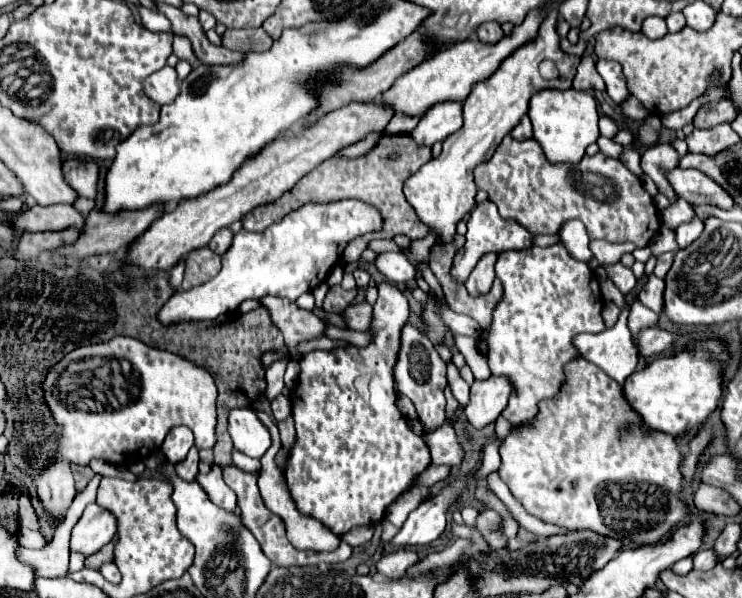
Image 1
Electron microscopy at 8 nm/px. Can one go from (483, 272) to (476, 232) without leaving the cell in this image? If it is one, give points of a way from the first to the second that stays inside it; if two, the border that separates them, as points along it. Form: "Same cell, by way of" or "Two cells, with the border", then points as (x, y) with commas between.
Two cells, with the border (465, 284), (467, 282), (468, 276), (471, 274), (471, 271), (475, 268), (477, 261), (481, 259), (483, 255), (486, 255), (490, 252), (498, 254)

